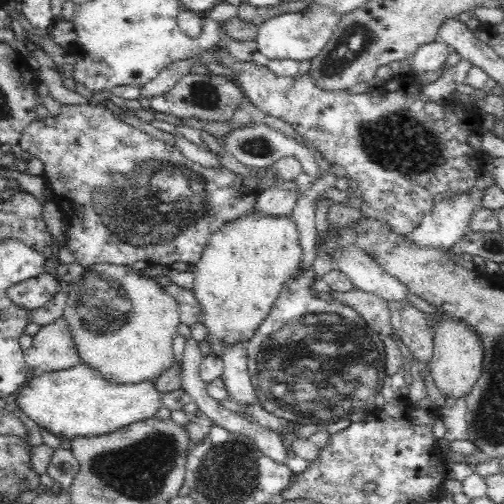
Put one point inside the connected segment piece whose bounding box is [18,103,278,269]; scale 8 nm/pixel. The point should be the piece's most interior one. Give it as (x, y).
(128, 196)

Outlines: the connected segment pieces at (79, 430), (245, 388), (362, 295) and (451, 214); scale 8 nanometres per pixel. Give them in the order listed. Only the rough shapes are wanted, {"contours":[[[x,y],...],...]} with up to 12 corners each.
{"contours":[[[80,361],[18,391],[57,437],[155,416],[156,381],[112,383]],[[247,342],[223,354],[222,381],[239,405],[259,404],[251,384]],[[357,289],[330,291],[350,306],[370,329],[393,335],[389,304]],[[484,190],[434,202],[405,235],[410,245],[448,251],[484,207]]]}

